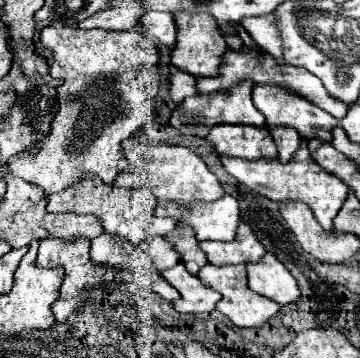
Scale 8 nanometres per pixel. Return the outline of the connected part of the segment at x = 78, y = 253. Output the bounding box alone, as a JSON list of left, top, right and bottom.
[36,239,130,323]

